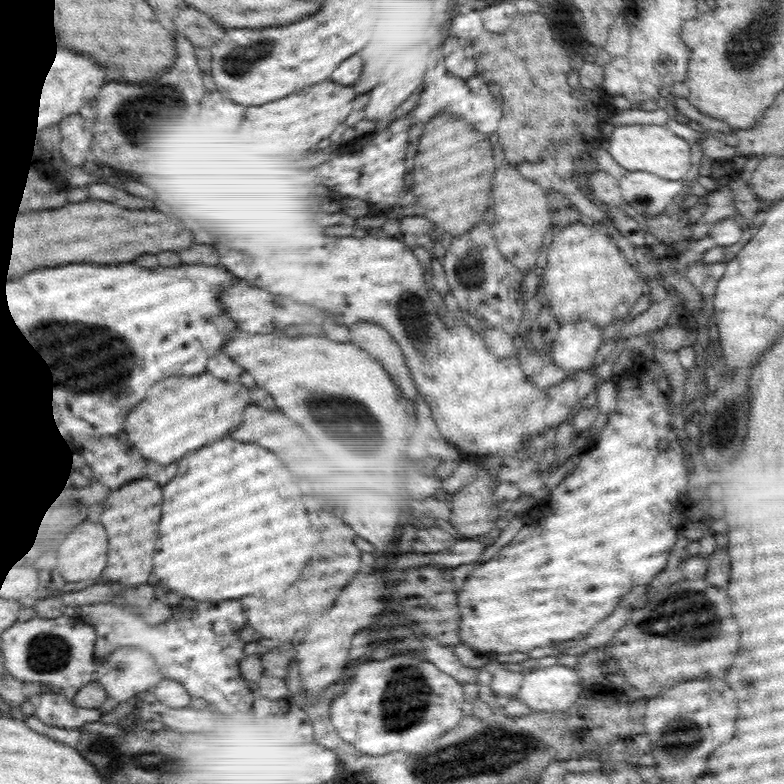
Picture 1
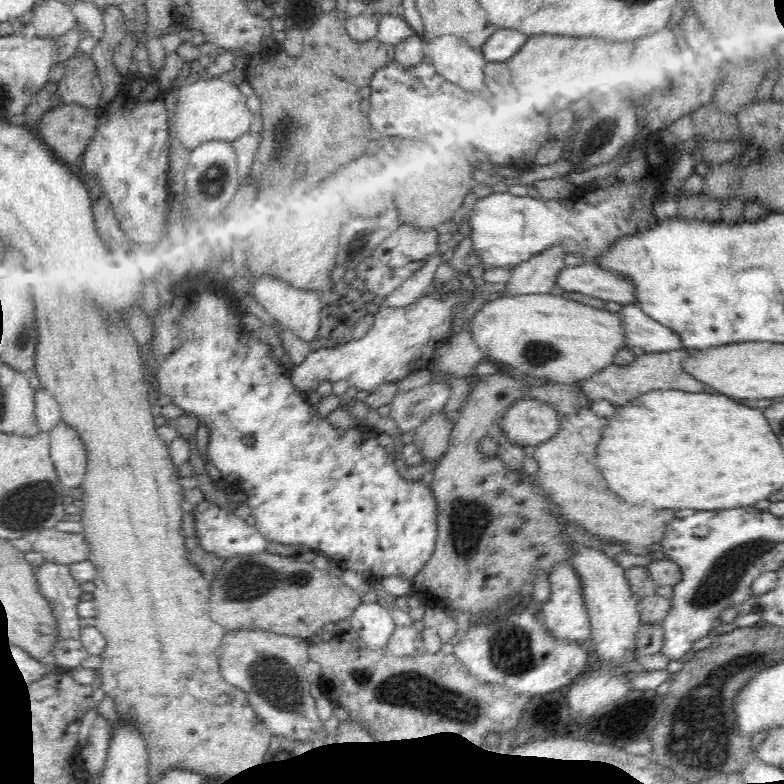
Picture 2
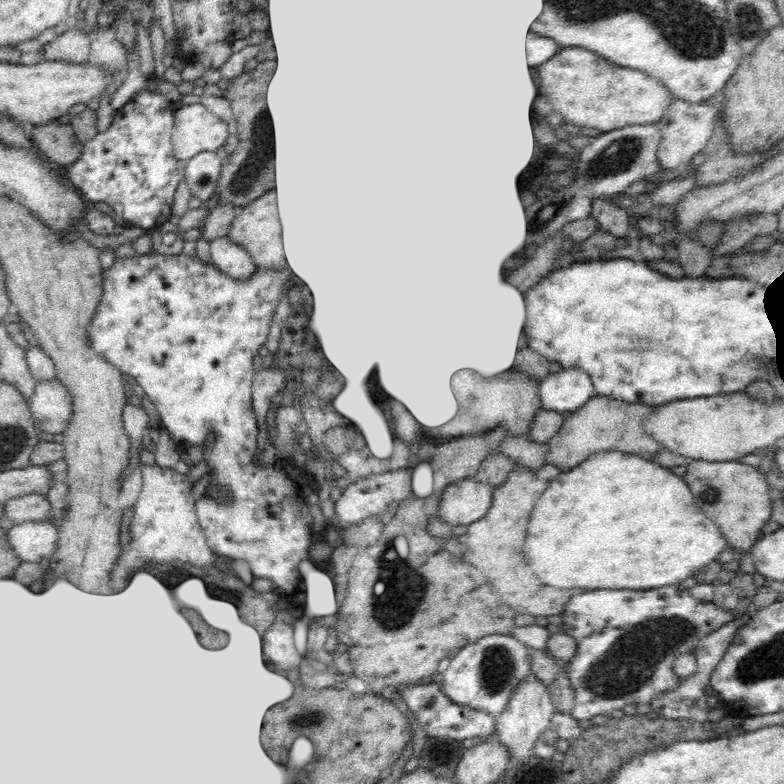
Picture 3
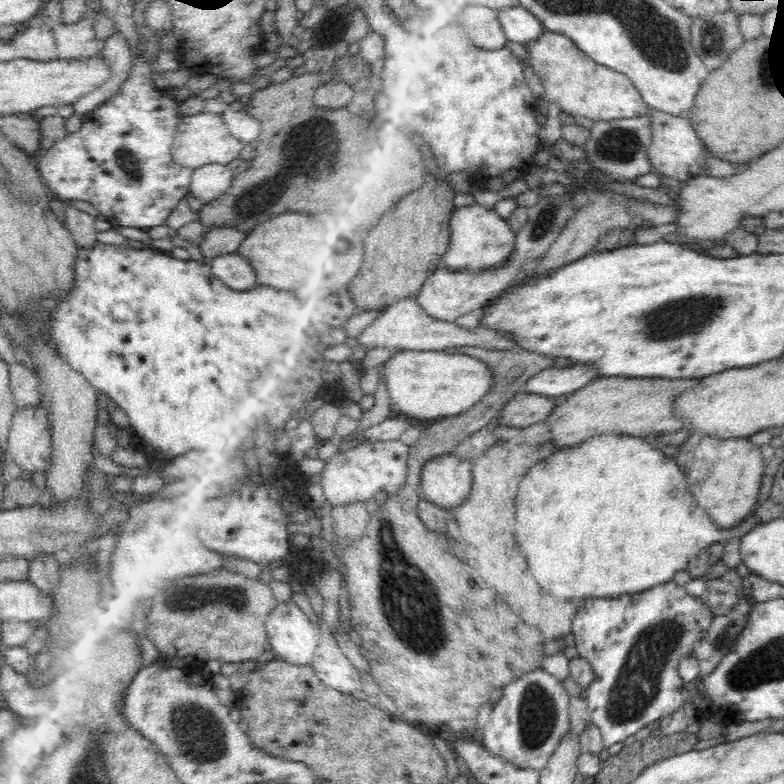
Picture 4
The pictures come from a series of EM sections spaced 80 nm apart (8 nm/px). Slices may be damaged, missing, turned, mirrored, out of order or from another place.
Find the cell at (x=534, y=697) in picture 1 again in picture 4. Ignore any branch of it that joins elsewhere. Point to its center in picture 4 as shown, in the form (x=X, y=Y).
(x=290, y=631)

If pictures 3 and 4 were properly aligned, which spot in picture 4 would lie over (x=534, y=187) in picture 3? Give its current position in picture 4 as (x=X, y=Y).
(x=539, y=177)

